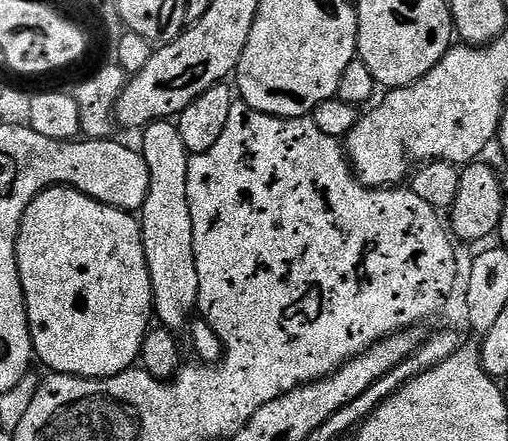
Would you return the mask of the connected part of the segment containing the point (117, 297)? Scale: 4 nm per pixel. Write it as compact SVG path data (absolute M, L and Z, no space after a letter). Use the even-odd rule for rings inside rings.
M54 185L51 189L45 189L44 192L36 195L36 199L32 199L32 203L24 211L22 222L18 228L18 274L26 300L34 355L39 362L42 360L47 365L47 370L55 373L67 373L73 377L111 377L120 375L126 369L135 368L136 362L142 356L144 339L152 328L154 307L154 292L137 216L128 214L123 209L100 203L68 185Z

